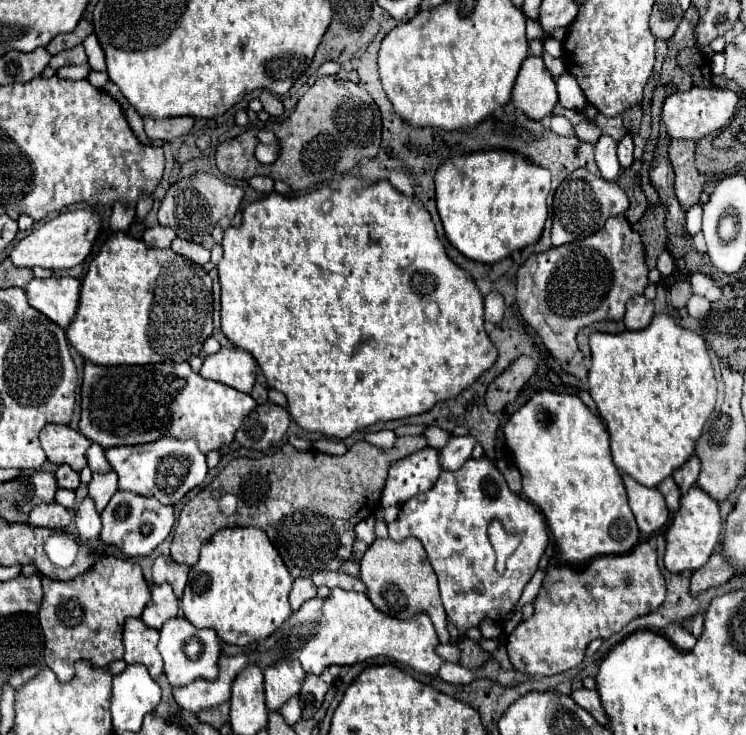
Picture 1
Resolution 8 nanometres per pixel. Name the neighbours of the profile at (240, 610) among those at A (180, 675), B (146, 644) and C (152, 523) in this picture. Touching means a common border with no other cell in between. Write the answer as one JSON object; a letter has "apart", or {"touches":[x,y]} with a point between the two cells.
{"A":{"touches":[203,627]},"B":"apart","C":"apart"}

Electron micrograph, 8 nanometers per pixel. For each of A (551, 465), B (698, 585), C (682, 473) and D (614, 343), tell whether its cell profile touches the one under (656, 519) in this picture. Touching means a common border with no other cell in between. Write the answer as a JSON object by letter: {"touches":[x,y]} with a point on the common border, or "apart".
{"A":{"touches":[628,503]},"B":"apart","C":"apart","D":{"touches":[637,481]}}

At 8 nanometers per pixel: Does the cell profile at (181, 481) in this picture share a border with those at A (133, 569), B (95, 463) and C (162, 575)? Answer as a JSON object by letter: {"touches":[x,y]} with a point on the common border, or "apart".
{"A":"apart","B":{"touches":[107,459]},"C":"apart"}

